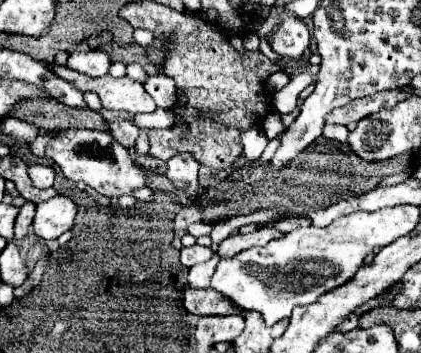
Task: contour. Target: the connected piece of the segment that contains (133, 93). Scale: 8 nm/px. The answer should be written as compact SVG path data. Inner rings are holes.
M42 62L46 68L54 70L56 76L64 78L66 82L70 82L76 90L82 92L96 92L102 100L102 106L108 110L124 110L124 112L152 112L156 110L156 104L152 102L152 98L146 94L144 86L140 82L130 80L128 76L124 78L112 78L112 76L100 76L100 78L90 78L86 74L74 72L70 68L58 66L58 64L46 64Z

